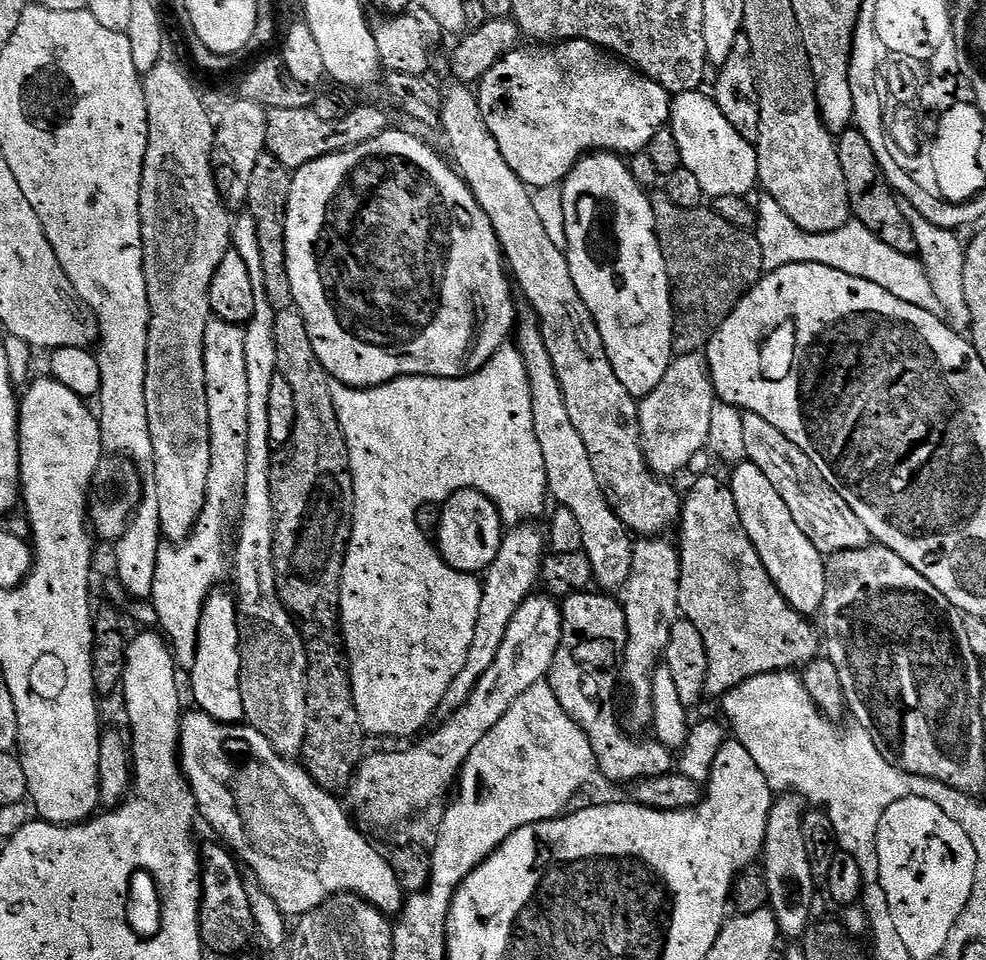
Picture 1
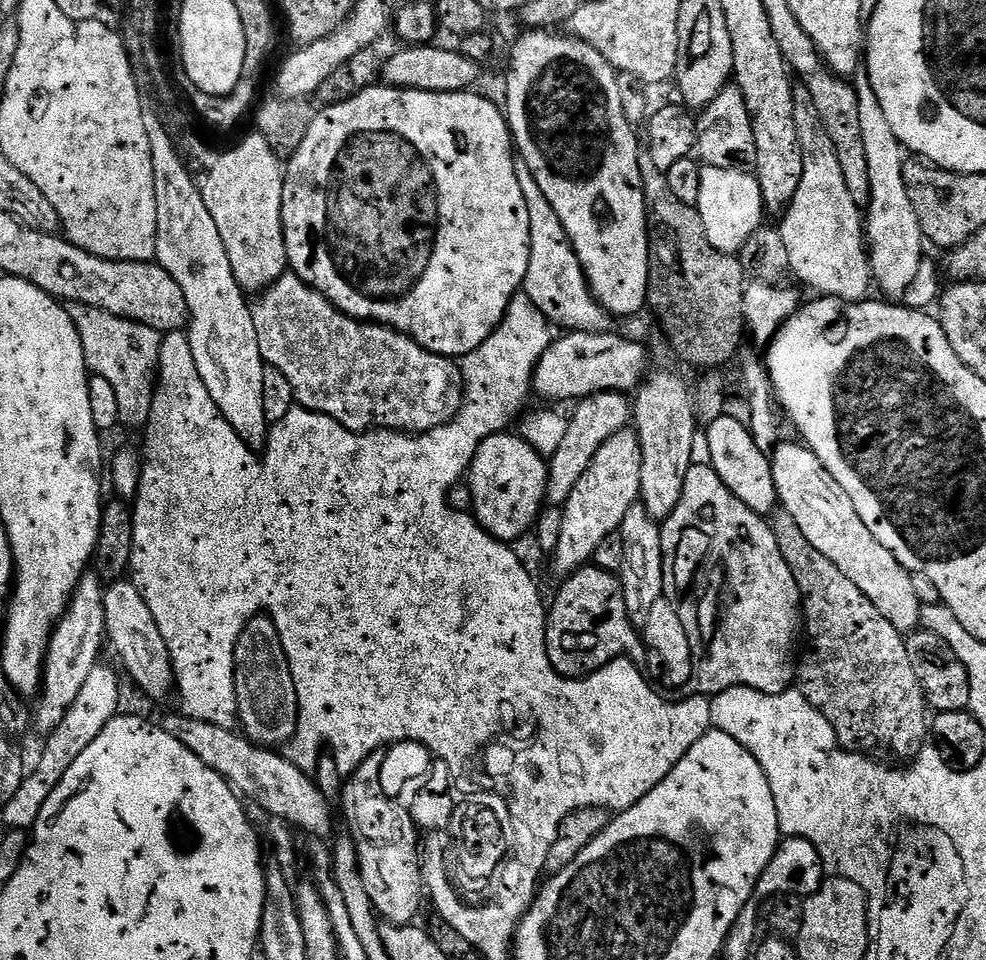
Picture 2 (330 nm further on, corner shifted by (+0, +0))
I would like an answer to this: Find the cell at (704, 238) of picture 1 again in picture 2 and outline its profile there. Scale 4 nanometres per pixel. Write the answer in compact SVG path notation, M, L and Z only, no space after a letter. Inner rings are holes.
M642 146L638 150L638 170L644 191L644 209L648 215L648 302L664 336L673 350L688 364L701 370L720 370L723 364L737 359L740 345L746 340L744 322L744 289L746 277L740 265L739 255L710 246L706 238L706 226L702 226L700 212L693 205L680 201L670 190L664 172L654 166L650 150Z

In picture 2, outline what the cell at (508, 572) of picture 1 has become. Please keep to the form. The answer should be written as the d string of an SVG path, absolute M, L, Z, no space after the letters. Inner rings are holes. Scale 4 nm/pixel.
M599 392L593 396L585 396L575 405L576 408L568 416L566 438L562 438L562 446L548 460L548 495L547 503L552 506L563 506L574 494L574 486L578 486L578 478L586 474L586 466L598 454L602 442L606 442L614 434L630 424L630 400L623 392Z

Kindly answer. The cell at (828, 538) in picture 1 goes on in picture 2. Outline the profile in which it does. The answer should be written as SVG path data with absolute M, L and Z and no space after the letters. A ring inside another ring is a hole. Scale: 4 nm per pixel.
M780 442L770 453L779 507L798 522L806 542L820 554L826 554L826 558L830 558L830 562L834 562L834 566L838 566L838 570L842 570L842 574L846 574L846 578L878 606L882 618L899 632L915 631L919 627L922 605L918 594L914 594L912 573L900 565L898 558L894 558L870 530L866 530L866 522L858 518L854 502L850 502L846 490L830 478L830 470L818 462L818 454L810 451L803 442L795 443Z

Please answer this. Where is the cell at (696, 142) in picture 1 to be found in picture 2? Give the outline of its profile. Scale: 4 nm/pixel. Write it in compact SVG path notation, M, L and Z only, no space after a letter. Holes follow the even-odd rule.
M722 166L702 167L702 186L698 190L698 202L694 205L700 212L702 226L706 226L706 238L714 250L739 254L742 246L765 223L766 209L762 190L751 171L722 170Z

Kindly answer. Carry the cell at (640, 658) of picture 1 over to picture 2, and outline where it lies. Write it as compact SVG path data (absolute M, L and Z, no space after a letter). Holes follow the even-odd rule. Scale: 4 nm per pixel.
M660 368L654 372L641 383L635 393L634 431L640 438L642 454L639 503L646 506L646 510L655 520L663 522L678 506L682 497L682 486L686 486L686 474L692 469L690 450L694 446L698 421L693 393L690 390L688 392L687 382L668 368Z

